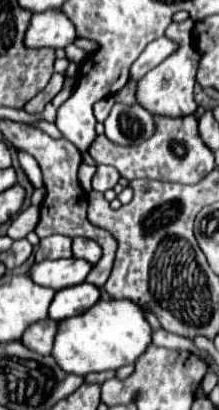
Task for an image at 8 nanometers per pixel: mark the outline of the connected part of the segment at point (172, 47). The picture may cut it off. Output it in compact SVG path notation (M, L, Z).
M161 36L157 40L153 40L143 52L141 56L133 62L131 66L131 78L139 80L143 78L149 70L153 70L155 66L159 66L167 56L171 56L177 50L177 42L169 40L167 36Z

